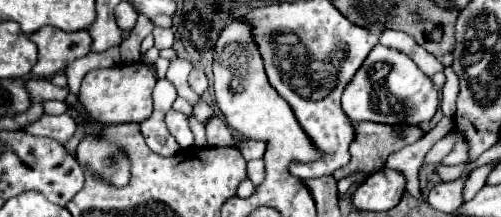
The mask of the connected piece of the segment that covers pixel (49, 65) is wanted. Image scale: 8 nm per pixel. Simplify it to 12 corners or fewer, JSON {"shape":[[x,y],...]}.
{"shape":[[43,27],[31,35],[45,79],[91,51],[87,31]]}

